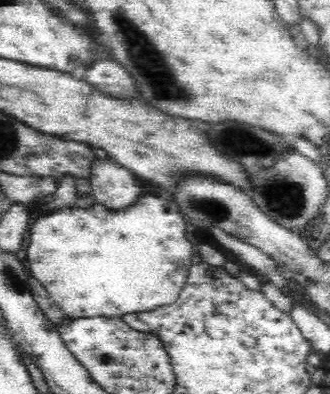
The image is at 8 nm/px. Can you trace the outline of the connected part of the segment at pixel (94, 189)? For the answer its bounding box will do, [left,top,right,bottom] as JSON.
[90,156,144,210]

